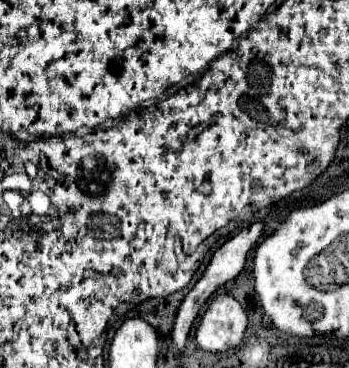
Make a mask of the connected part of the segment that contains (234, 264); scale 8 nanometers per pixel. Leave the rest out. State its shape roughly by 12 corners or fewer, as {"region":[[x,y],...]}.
{"region":[[264,224],[244,228],[210,258],[184,296],[170,332],[174,348],[186,338],[202,304],[234,280]]}

